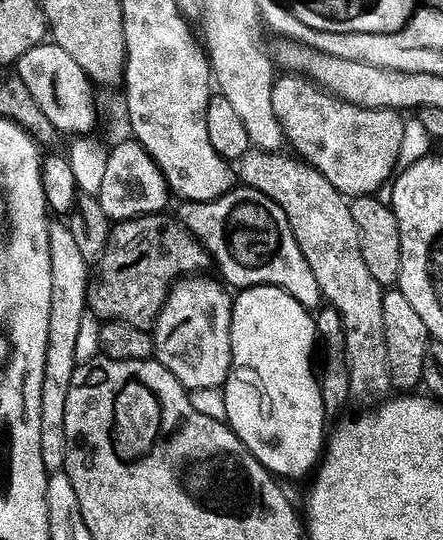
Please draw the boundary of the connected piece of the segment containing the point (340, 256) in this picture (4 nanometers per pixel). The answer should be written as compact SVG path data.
M251 149L238 163L239 181L247 188L263 192L264 195L279 204L292 224L304 258L316 278L323 299L340 312L345 326L345 362L348 364L349 380L352 385L351 397L355 400L383 401L393 389L390 369L388 368L388 350L384 341L384 288L371 275L360 247L360 230L352 217L347 197L333 188L331 182L318 170L305 161L297 160L282 152L269 152Z

